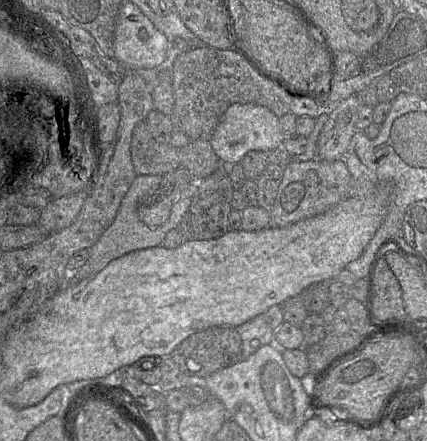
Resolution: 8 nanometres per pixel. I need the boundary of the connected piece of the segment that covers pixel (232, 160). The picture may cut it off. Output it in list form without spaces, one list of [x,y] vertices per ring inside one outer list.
[[[234,103],[223,113],[208,141],[222,165],[234,165],[249,151],[267,151],[282,145],[285,137],[280,131],[278,120],[279,117],[264,106]]]

